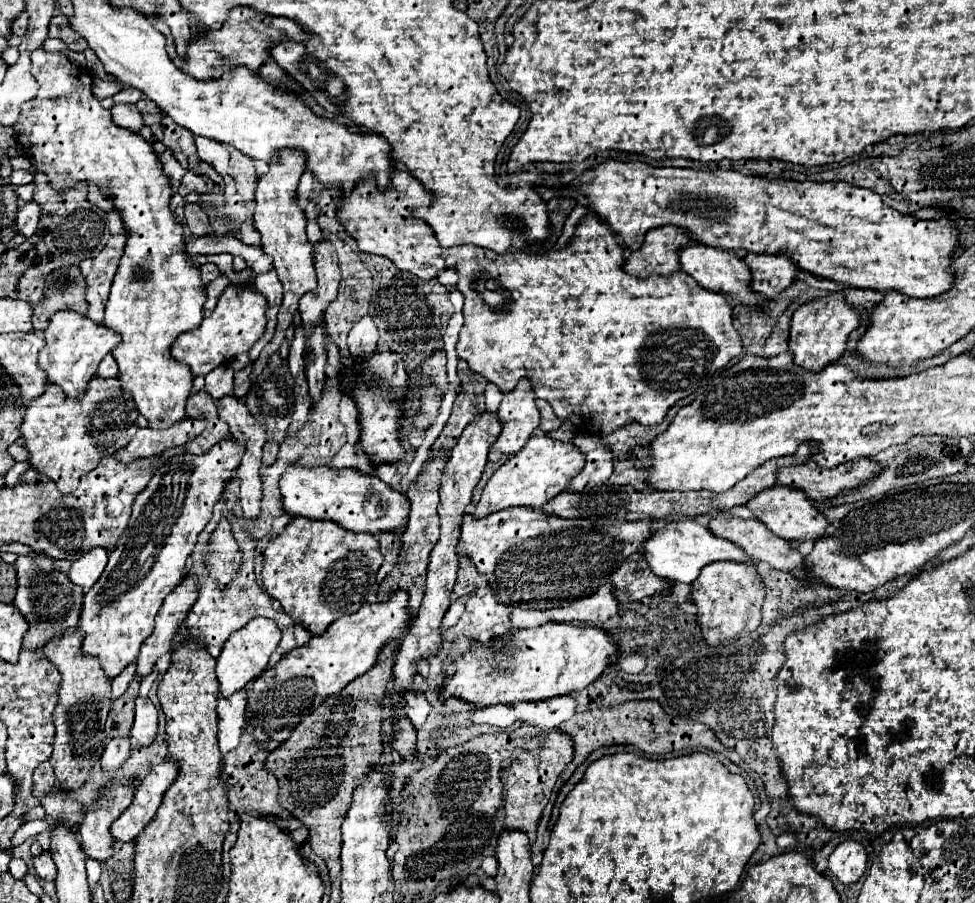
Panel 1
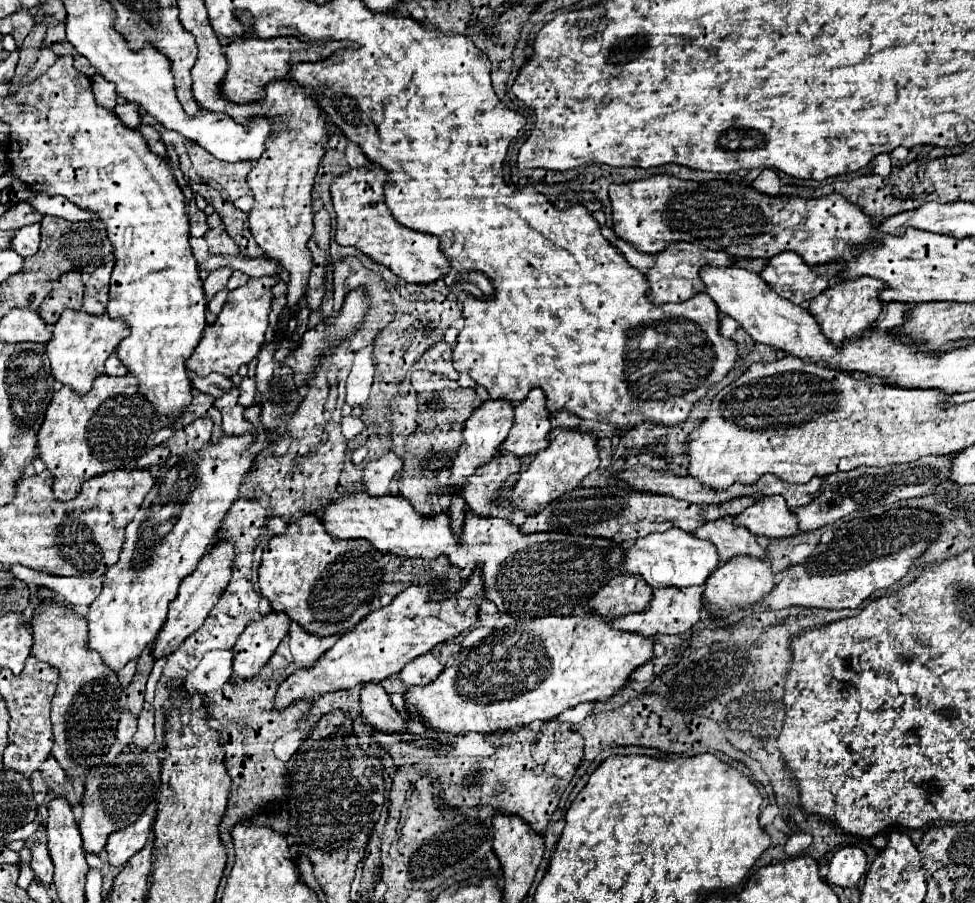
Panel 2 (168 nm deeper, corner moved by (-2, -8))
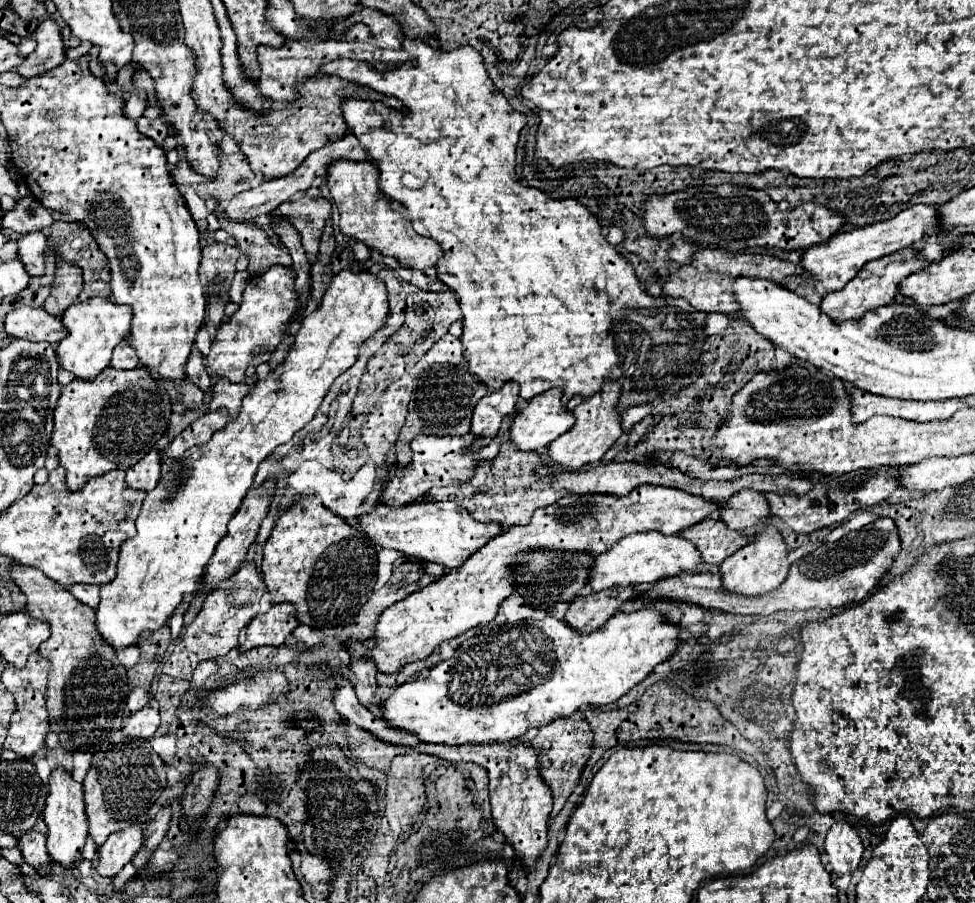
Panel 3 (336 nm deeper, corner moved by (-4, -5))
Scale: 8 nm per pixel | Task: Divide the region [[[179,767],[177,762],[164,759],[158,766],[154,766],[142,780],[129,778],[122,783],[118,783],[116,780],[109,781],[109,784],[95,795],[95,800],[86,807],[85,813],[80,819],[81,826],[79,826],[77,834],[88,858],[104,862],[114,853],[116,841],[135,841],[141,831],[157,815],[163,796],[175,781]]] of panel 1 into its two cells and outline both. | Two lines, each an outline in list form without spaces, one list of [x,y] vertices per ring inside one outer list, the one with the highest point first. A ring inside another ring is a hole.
[[[164,759],[140,780],[133,803],[111,824],[110,832],[115,842],[135,841],[141,831],[152,822],[165,792],[177,777],[179,767],[177,762]]]
[[[129,778],[125,782],[118,783],[116,780],[109,781],[109,784],[105,786],[95,795],[95,800],[90,806],[85,809],[82,819],[80,819],[80,825],[78,836],[81,843],[81,847],[88,858],[94,858],[99,862],[104,862],[114,853],[114,839],[111,836],[110,827],[114,820],[117,820],[130,804],[133,803],[136,788],[139,787],[140,780],[137,778]]]

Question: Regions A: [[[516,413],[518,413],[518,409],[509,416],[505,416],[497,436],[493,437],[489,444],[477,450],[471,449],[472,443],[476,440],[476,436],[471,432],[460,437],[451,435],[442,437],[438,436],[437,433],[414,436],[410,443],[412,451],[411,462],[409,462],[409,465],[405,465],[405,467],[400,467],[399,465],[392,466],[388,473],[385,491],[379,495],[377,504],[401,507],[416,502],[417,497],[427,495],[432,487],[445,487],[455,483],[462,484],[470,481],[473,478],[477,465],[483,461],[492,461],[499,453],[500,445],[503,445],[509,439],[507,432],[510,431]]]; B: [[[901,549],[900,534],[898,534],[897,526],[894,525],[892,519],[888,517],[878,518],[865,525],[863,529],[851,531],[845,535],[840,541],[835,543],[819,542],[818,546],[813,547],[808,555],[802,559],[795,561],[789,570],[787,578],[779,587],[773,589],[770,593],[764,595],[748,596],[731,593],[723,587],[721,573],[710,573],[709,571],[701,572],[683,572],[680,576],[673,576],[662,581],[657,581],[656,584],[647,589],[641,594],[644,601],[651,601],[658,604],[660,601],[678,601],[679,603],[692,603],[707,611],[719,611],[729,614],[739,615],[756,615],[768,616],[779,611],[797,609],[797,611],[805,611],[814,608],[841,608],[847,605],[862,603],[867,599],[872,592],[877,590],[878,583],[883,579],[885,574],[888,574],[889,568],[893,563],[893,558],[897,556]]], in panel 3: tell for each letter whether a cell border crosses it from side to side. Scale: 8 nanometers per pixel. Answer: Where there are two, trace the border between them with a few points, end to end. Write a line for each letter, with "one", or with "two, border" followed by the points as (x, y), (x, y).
A: one
B: one

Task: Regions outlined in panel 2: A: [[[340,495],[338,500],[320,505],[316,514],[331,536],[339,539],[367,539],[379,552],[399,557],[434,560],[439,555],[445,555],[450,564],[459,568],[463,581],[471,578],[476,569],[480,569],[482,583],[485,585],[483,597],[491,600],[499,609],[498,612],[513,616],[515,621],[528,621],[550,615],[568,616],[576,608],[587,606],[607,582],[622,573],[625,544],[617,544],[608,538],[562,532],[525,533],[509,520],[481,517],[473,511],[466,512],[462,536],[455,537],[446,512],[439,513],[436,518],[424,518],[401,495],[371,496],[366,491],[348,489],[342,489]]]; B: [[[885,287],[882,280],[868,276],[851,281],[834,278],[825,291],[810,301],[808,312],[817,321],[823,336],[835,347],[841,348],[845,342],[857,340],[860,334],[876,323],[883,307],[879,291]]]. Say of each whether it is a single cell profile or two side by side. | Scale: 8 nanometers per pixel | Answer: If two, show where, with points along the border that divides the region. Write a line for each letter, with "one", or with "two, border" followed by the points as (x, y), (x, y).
A: one
B: one

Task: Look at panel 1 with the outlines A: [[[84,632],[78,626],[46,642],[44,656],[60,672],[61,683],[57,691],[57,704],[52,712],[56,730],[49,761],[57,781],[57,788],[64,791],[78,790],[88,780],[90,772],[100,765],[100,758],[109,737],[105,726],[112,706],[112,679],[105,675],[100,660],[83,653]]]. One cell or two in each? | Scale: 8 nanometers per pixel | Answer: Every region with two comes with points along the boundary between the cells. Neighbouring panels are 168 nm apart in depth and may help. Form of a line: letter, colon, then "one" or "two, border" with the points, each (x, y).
A: one

